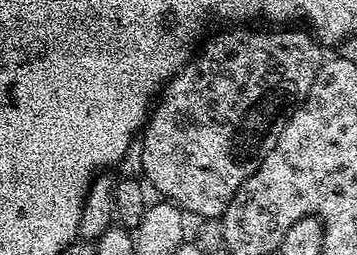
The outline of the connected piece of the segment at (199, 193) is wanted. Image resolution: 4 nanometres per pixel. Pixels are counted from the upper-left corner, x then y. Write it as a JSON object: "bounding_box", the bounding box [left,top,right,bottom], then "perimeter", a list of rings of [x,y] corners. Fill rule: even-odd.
{"bounding_box":[139,27,323,221],"perimeter":[[[304,27],[226,28],[229,28],[226,32],[209,41],[206,39],[195,55],[165,83],[159,99],[152,105],[139,140],[144,179],[149,179],[161,191],[160,195],[176,204],[182,213],[213,221],[225,213],[239,186],[243,186],[243,182],[255,174],[263,158],[267,158],[290,114],[303,98],[307,98],[307,90],[311,90],[311,82],[315,82],[315,74],[323,63],[322,45]]]}

